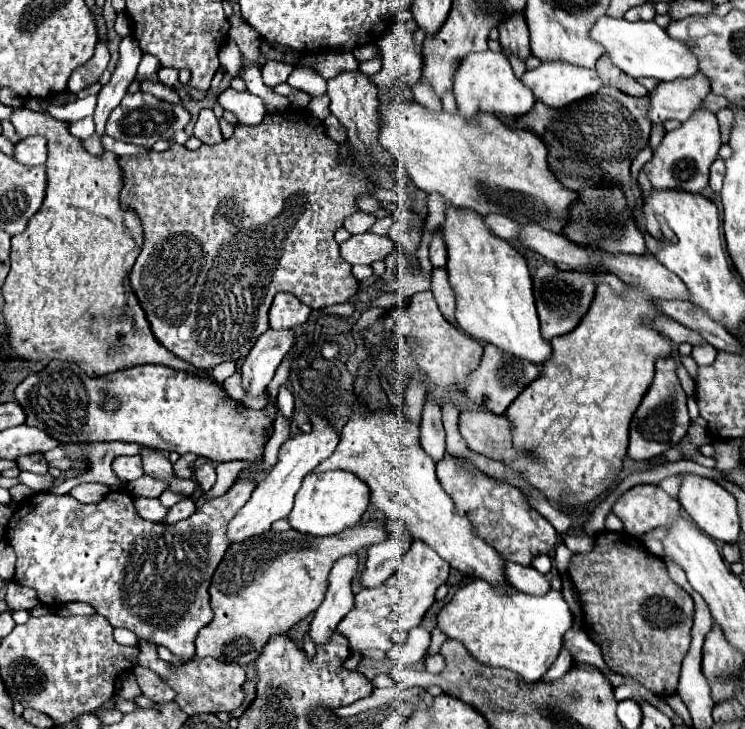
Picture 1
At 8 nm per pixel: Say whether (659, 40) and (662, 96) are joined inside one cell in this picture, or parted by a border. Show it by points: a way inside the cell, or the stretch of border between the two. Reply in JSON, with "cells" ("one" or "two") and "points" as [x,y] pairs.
{"cells":"two","points":[[660,82],[669,82],[674,81],[678,78],[692,77],[693,75],[696,75],[698,72],[700,72]]}

